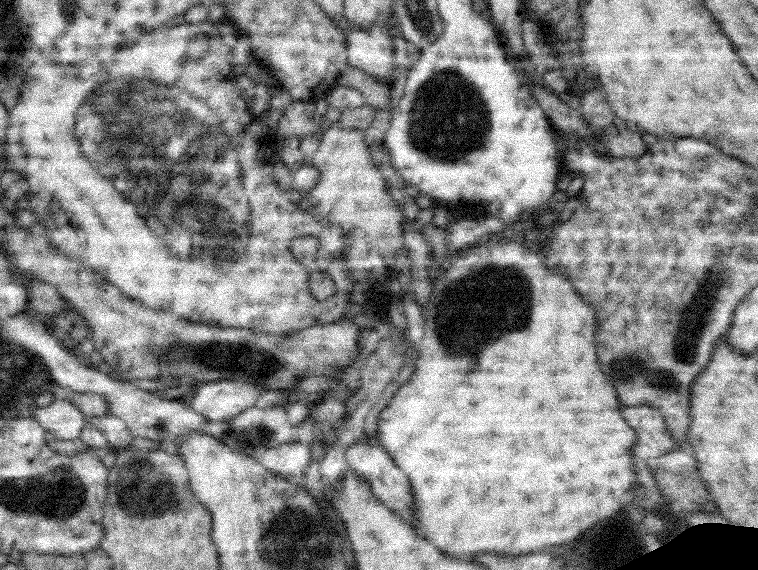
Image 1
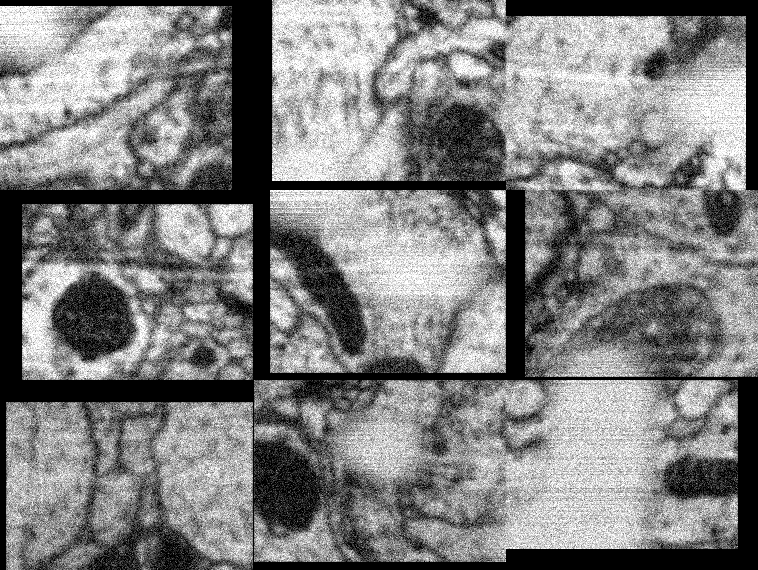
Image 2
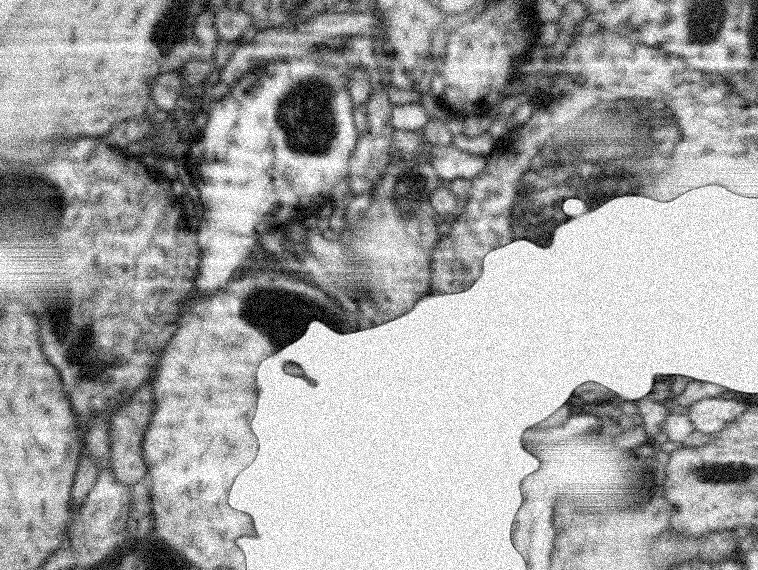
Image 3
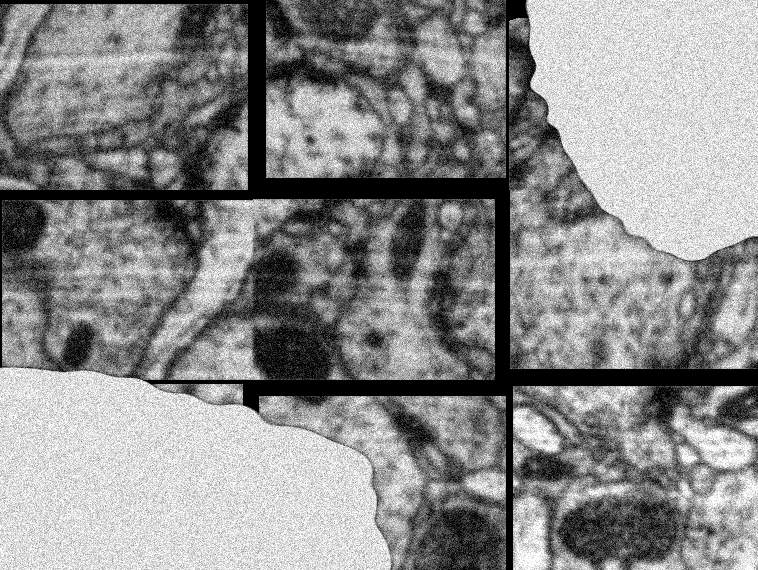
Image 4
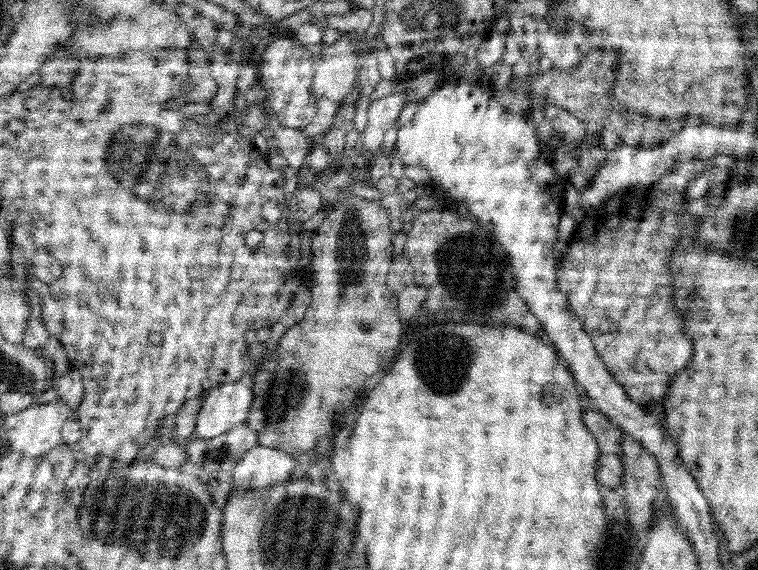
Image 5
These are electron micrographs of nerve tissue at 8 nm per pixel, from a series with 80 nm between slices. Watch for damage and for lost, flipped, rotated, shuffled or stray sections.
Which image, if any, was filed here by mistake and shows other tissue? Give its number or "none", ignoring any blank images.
none

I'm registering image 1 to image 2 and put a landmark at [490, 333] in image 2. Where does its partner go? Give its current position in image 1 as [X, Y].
[547, 329]

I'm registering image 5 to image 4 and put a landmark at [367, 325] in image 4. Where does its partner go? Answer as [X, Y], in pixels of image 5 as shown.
[375, 309]

